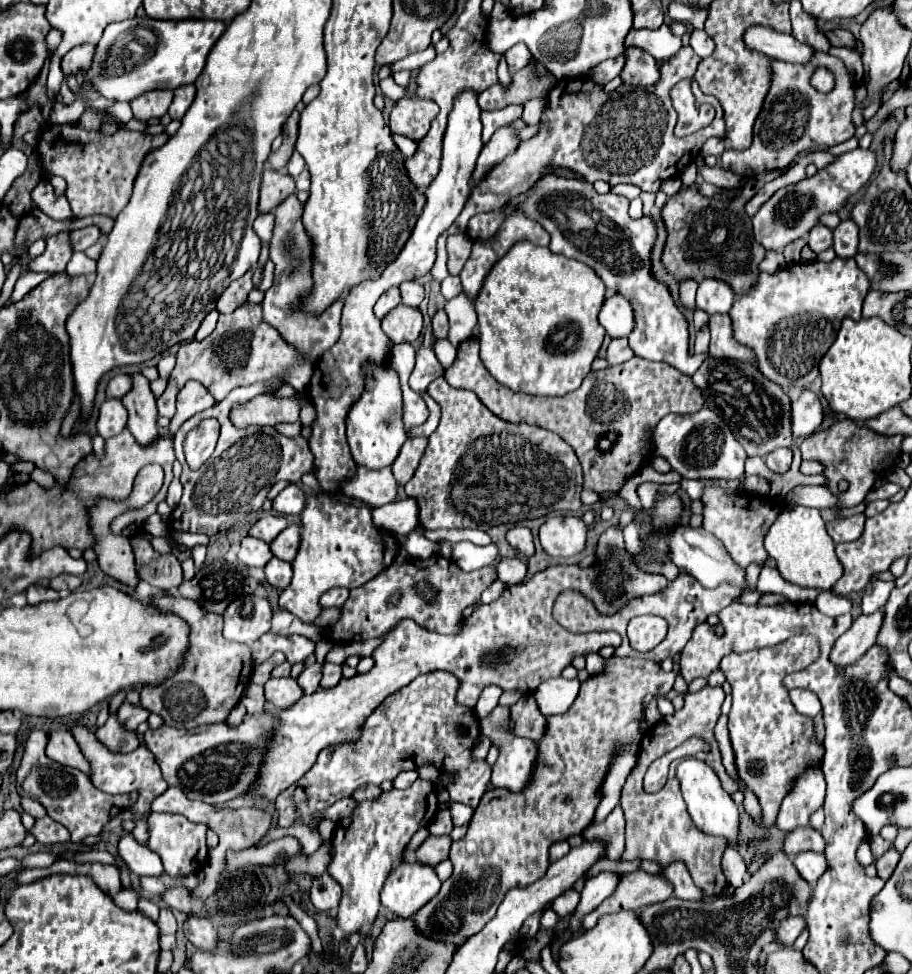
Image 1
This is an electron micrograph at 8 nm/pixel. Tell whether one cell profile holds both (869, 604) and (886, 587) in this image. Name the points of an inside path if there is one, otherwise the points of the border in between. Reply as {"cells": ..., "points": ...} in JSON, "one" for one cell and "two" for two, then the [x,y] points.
{"cells":"one","points":[[880,599]]}

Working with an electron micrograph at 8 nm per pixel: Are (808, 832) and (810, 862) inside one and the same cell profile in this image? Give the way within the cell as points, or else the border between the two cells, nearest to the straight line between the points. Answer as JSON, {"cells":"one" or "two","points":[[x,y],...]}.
{"cells":"two","points":[[792,860],[795,859],[795,857],[798,854],[804,853],[805,851],[823,853]]}

